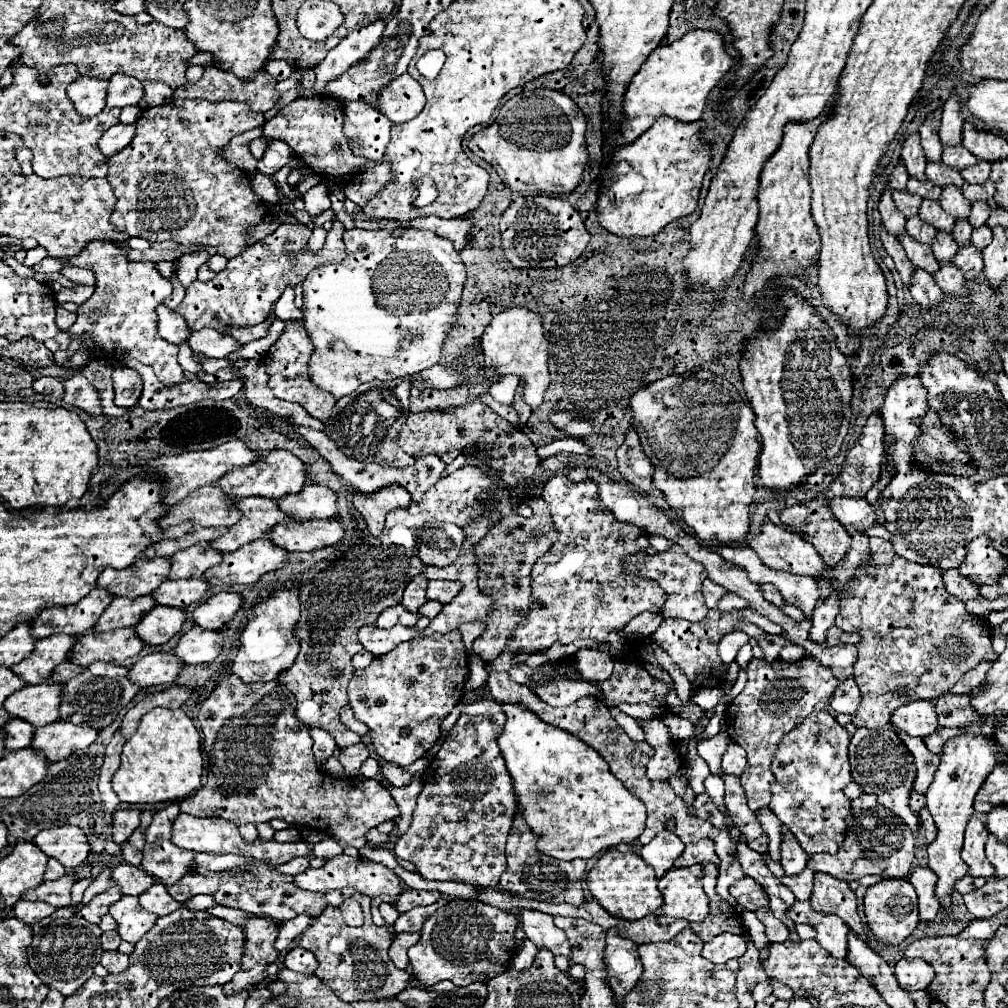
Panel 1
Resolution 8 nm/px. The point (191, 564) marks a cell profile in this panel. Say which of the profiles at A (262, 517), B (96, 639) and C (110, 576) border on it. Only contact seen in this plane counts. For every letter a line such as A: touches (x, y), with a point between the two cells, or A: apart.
A: touches (215, 548)
B: apart
C: touches (170, 568)

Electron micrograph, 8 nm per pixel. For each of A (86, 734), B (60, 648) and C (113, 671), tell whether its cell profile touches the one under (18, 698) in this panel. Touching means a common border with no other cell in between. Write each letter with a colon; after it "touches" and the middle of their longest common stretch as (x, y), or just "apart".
A: touches (47, 724)
B: touches (38, 683)
C: touches (60, 701)

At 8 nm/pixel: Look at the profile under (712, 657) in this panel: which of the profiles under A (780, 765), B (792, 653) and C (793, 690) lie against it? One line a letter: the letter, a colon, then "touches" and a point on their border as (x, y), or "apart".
A: apart
B: touches (781, 650)
C: touches (770, 661)

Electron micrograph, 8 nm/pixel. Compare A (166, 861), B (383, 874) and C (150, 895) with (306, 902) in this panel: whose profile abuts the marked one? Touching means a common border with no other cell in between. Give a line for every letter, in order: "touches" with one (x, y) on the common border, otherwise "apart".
A: touches (182, 877)
B: touches (306, 888)
C: touches (171, 896)

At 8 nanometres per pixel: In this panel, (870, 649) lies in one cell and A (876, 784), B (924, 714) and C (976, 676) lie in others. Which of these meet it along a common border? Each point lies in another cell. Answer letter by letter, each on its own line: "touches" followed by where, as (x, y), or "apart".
A: touches (872, 729)
B: touches (893, 711)
C: touches (959, 679)

